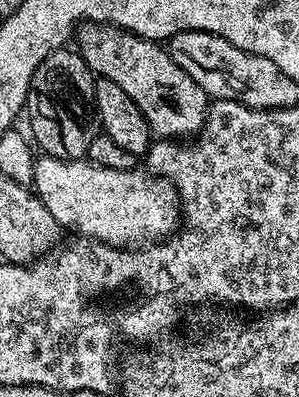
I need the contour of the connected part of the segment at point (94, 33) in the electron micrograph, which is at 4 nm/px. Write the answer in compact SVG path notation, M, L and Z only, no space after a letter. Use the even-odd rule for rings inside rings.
M82 22L75 32L75 47L94 76L115 81L139 105L154 136L181 141L201 130L211 97L171 61L168 50L160 42L133 35L110 23Z

